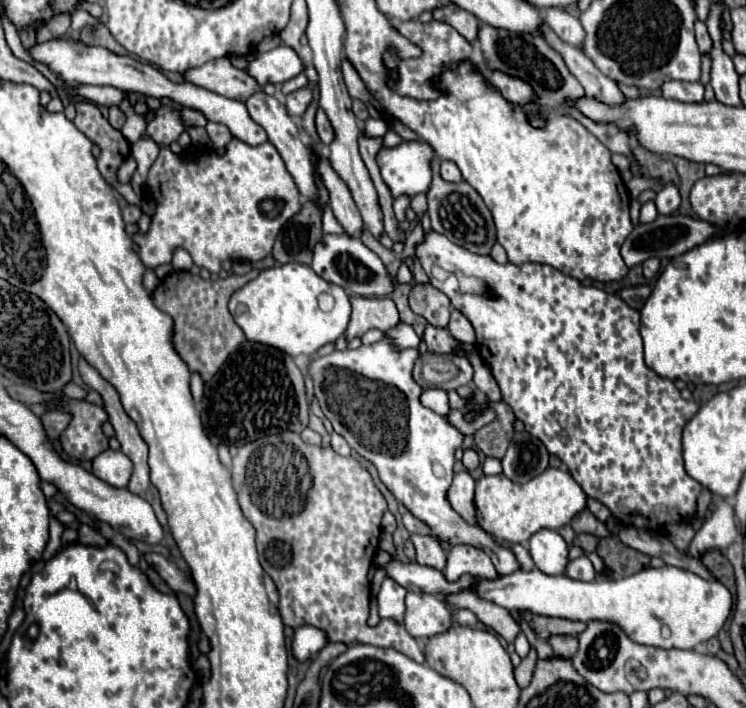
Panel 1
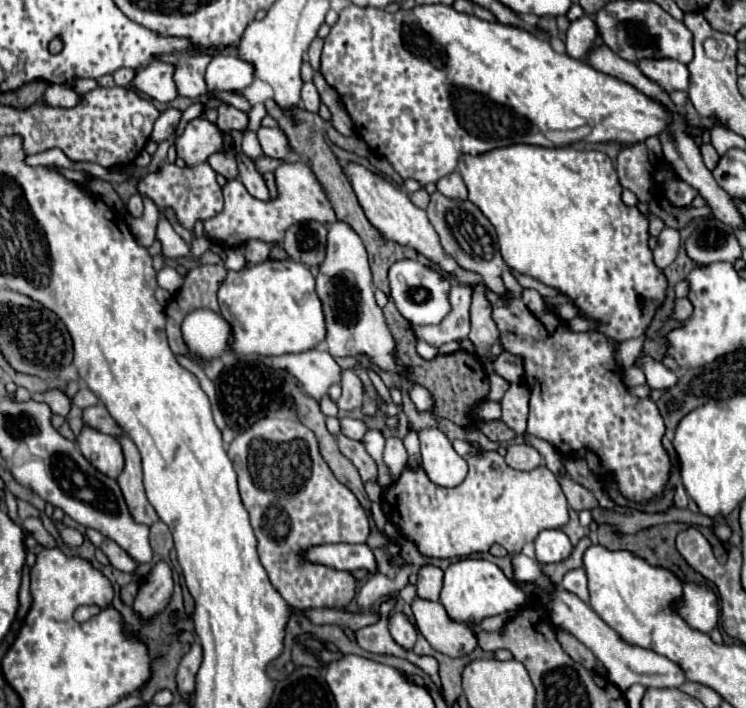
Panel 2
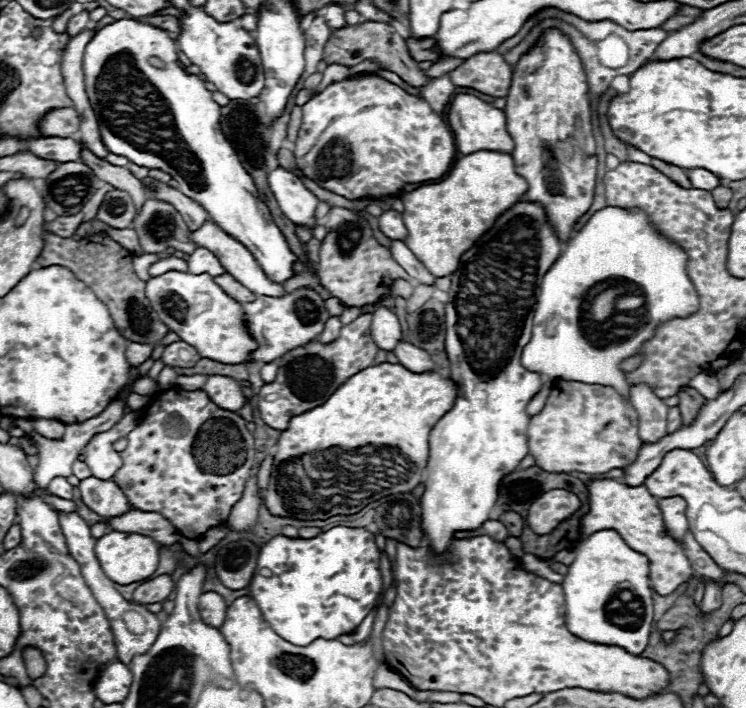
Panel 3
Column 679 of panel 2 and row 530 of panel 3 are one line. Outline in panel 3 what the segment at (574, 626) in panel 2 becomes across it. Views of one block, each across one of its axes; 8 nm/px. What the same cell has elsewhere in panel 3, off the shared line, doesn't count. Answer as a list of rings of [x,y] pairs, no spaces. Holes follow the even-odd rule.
[[[678,496],[676,498],[660,498],[658,506],[662,508],[662,518],[664,518],[668,536],[674,536],[674,540],[678,540],[682,544],[682,538],[688,530],[688,520],[684,516],[686,502]]]

